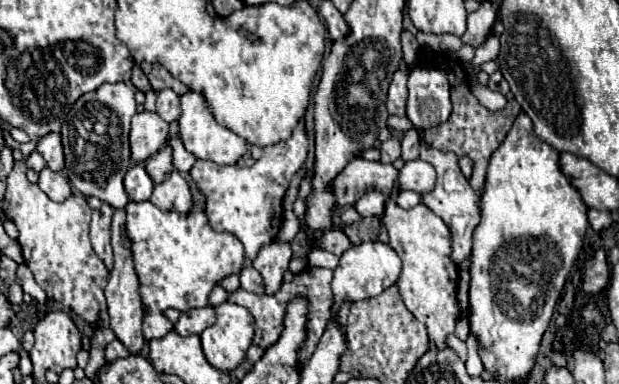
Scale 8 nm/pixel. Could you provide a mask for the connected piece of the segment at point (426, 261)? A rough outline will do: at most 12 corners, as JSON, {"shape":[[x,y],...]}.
{"shape":[[388,199],[400,295],[446,347],[460,311],[450,231],[424,203]]}

